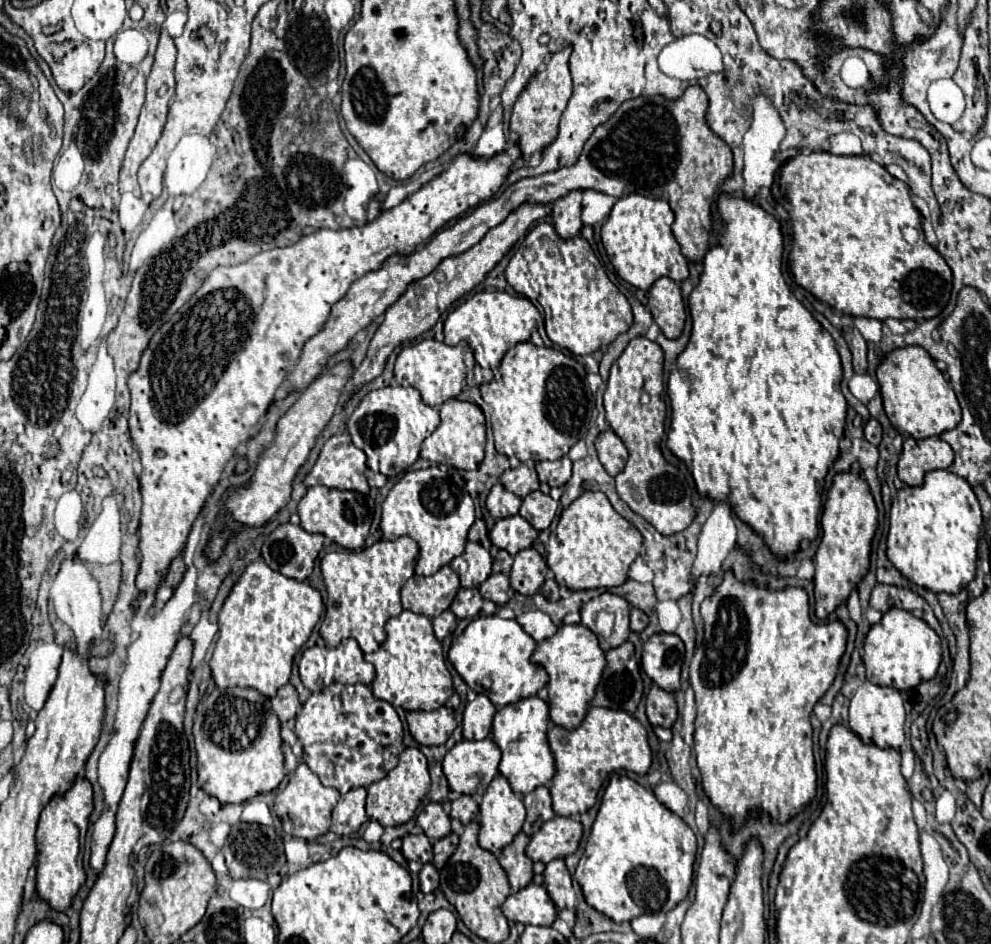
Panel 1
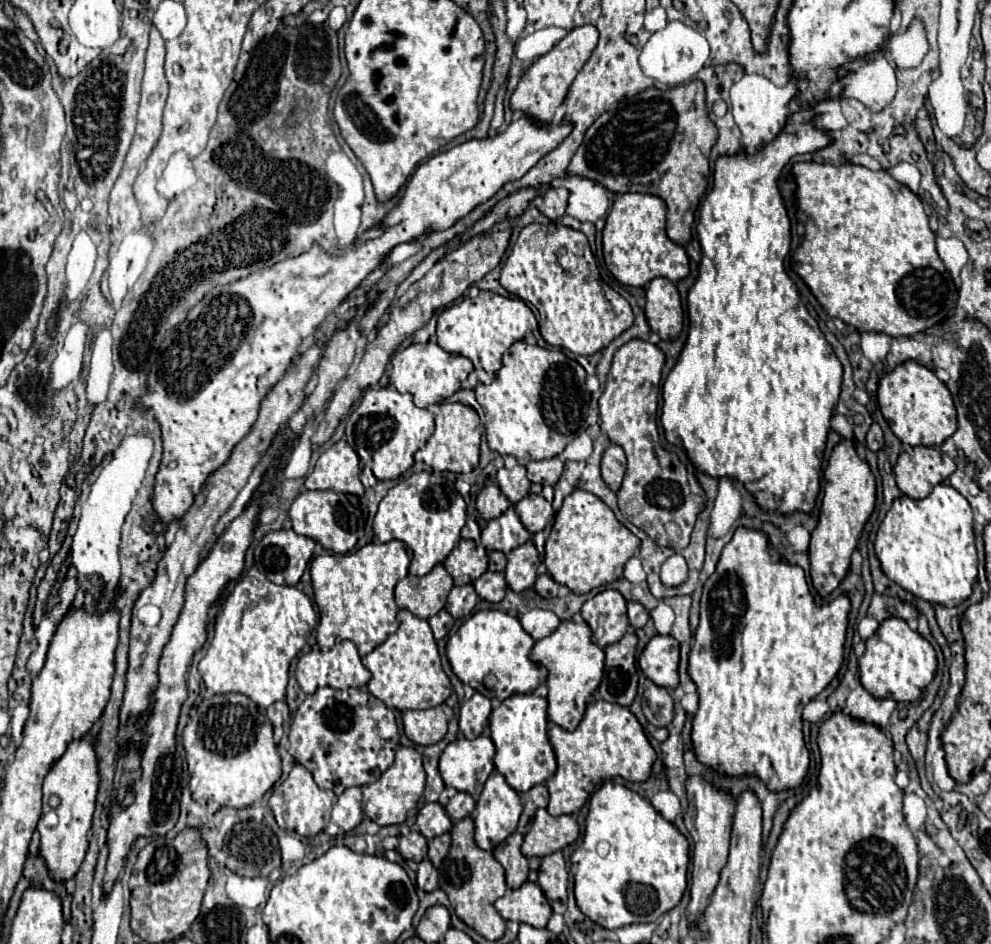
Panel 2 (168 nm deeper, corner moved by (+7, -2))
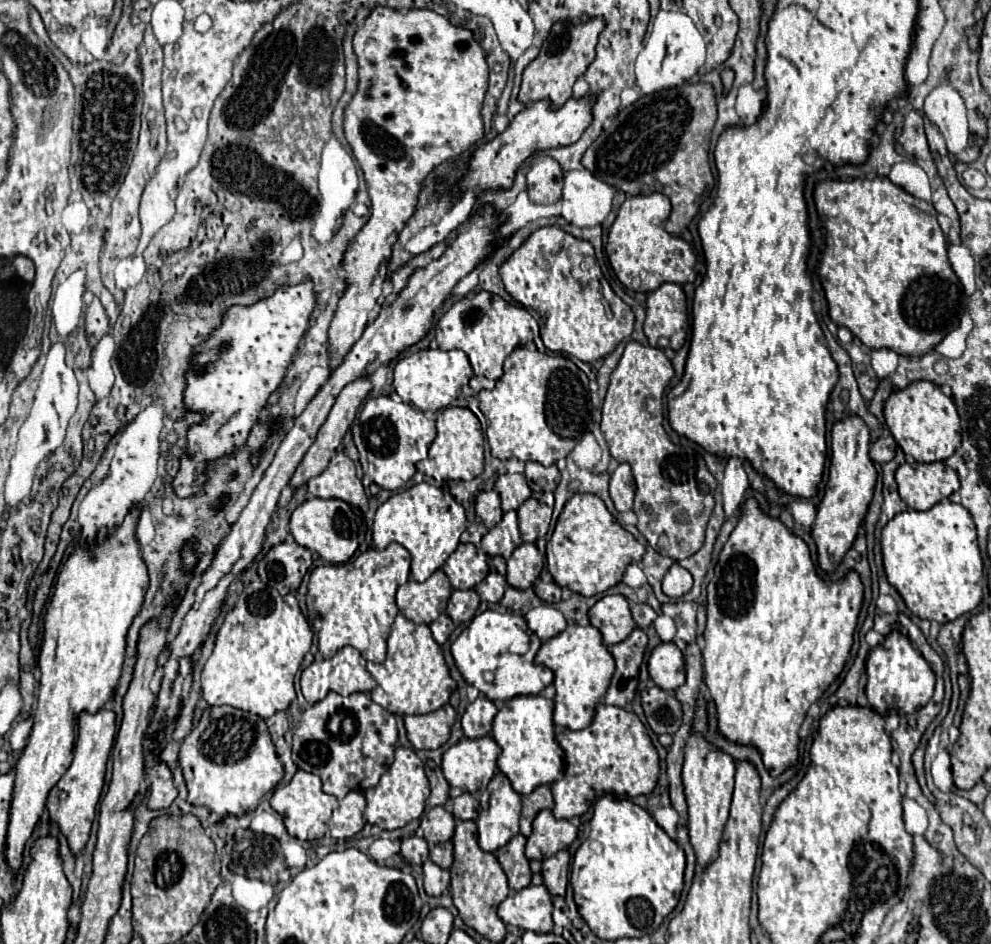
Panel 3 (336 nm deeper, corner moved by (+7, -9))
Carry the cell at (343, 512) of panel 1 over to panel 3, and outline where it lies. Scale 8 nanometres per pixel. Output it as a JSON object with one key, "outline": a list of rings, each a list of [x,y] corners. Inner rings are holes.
{"outline":[[[312,498],[300,504],[290,518],[290,534],[294,540],[320,554],[322,560],[330,564],[342,564],[348,562],[358,550],[358,520],[356,512],[342,500],[322,500],[322,498]]]}

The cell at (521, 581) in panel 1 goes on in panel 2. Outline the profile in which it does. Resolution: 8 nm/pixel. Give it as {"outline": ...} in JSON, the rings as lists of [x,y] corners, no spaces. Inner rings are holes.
{"outline":[[[532,541],[512,549],[508,553],[508,565],[506,565],[506,583],[512,591],[524,591],[530,589],[538,577],[536,569],[540,565],[538,551]]]}

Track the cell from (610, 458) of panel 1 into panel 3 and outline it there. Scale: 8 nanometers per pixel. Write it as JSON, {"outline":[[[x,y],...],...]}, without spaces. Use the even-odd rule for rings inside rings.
{"outline":[[[618,464],[610,478],[610,498],[618,512],[632,510],[634,502],[634,476],[628,464]]]}

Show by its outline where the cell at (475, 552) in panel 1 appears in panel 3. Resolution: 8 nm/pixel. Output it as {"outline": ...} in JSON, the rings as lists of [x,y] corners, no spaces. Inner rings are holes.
{"outline":[[[458,544],[442,566],[456,590],[468,590],[480,584],[488,574],[488,558],[474,544]]]}

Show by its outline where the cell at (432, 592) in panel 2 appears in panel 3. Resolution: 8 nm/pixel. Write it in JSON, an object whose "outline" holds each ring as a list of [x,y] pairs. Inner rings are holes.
{"outline":[[[436,570],[426,582],[408,580],[398,588],[396,604],[400,612],[414,624],[430,624],[442,612],[452,594],[452,584],[442,570]]]}

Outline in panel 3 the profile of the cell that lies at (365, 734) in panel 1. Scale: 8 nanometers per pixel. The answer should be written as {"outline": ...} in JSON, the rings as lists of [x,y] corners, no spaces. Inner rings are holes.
{"outline":[[[328,692],[328,696],[314,706],[310,706],[300,724],[294,730],[292,760],[298,768],[312,772],[322,778],[322,788],[326,794],[342,800],[348,792],[364,792],[378,784],[384,772],[394,762],[394,744],[398,740],[396,718],[382,706],[374,704],[368,694],[340,696]],[[342,724],[354,724],[354,732],[346,734]]]}

